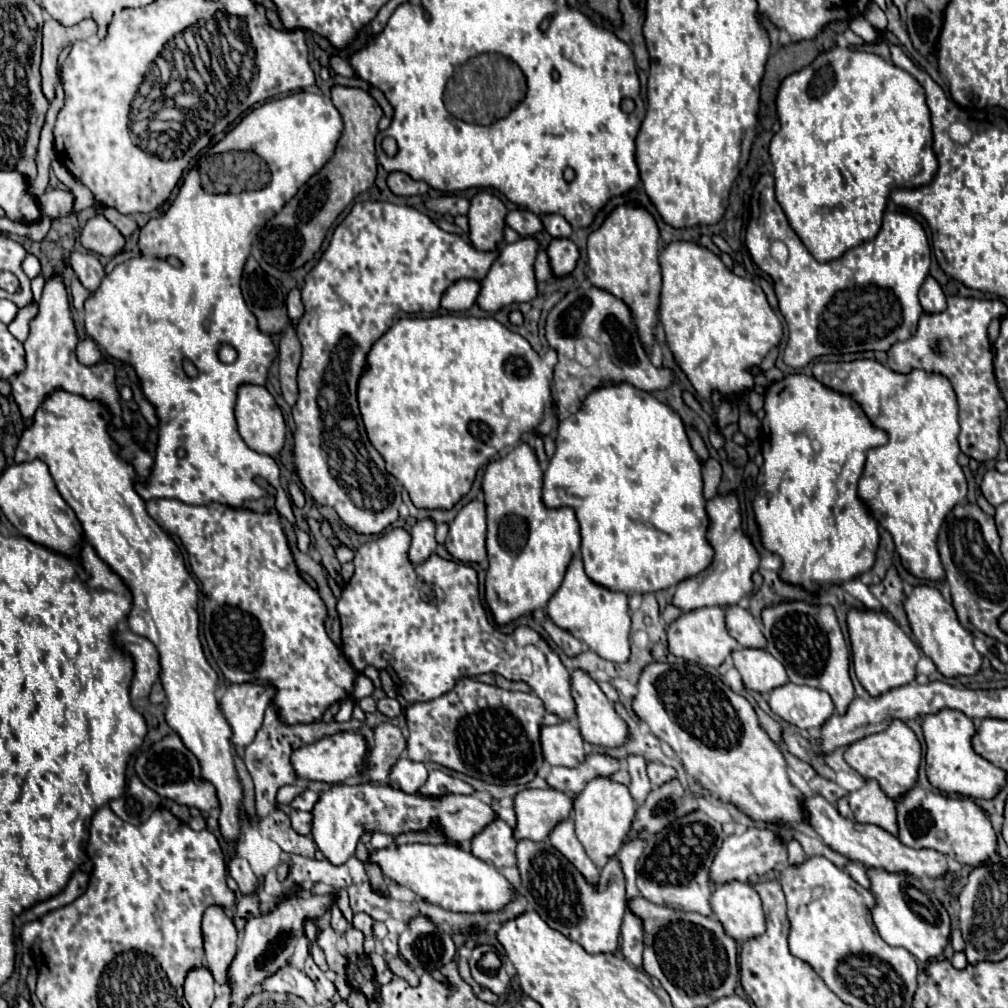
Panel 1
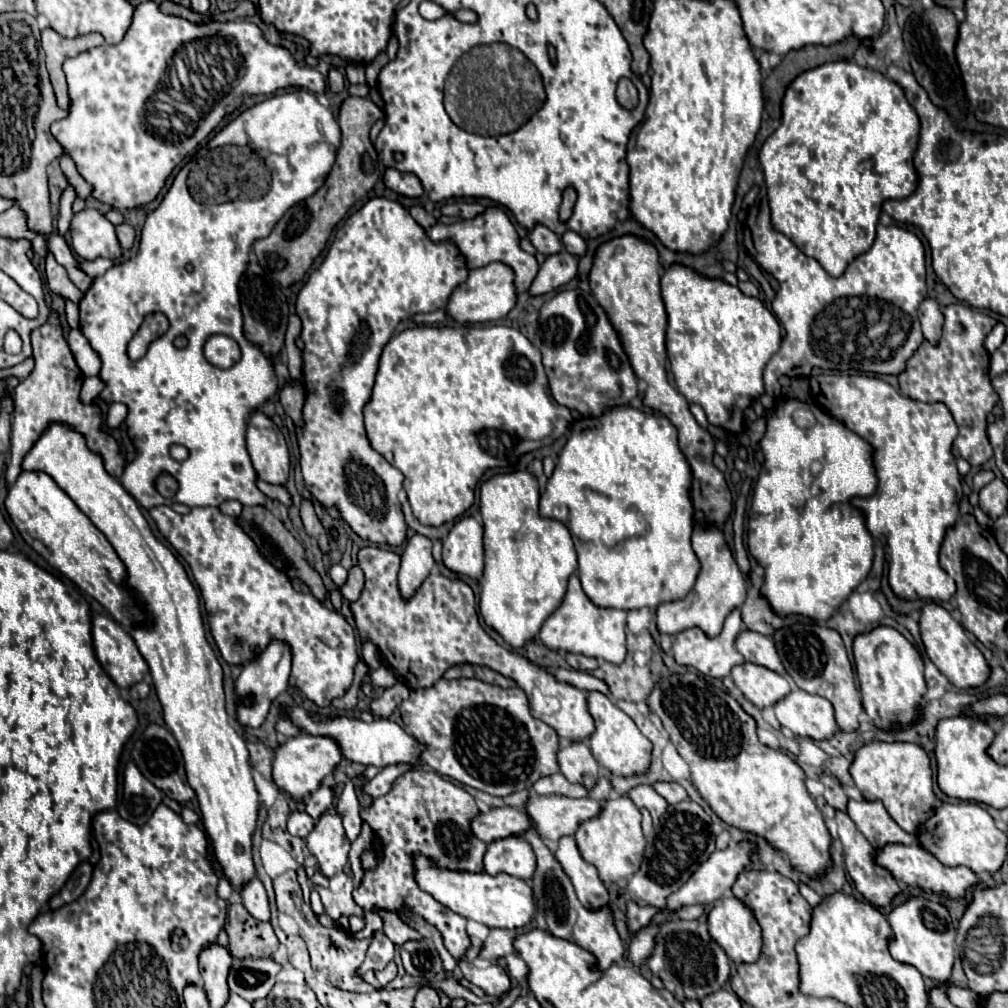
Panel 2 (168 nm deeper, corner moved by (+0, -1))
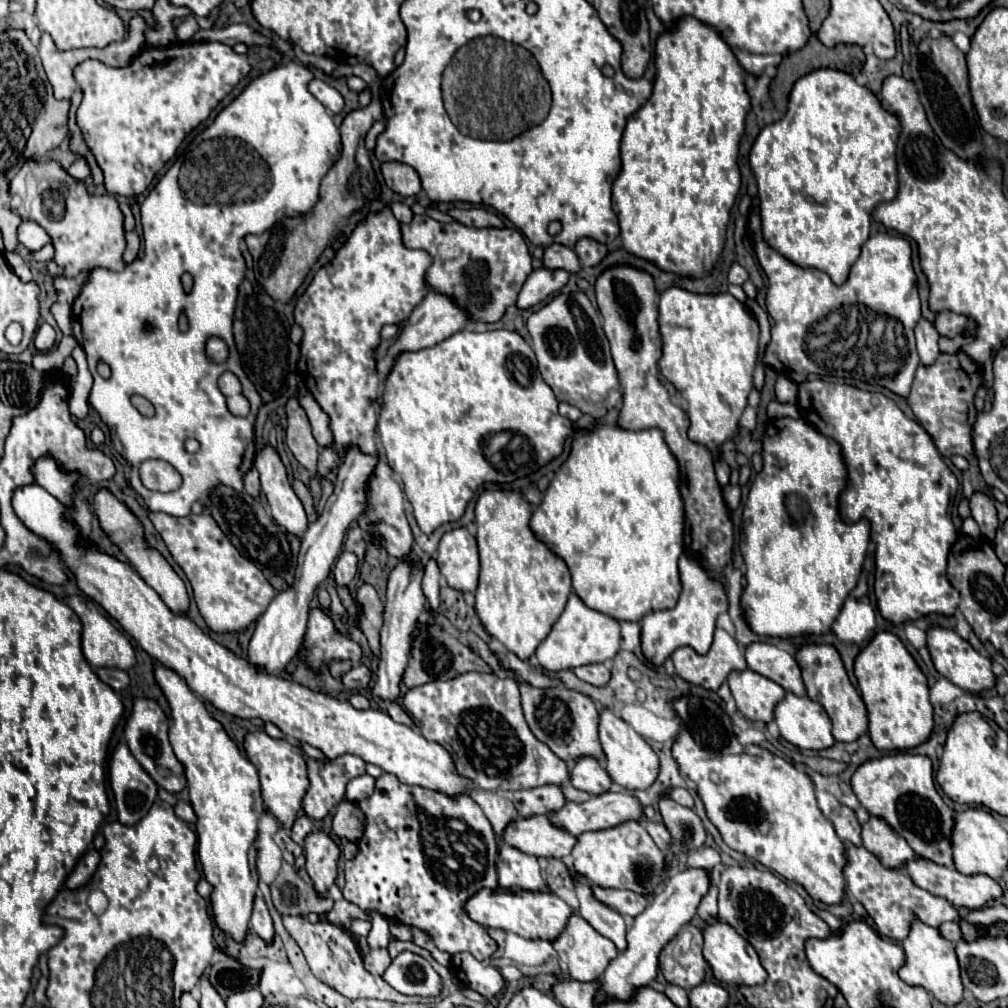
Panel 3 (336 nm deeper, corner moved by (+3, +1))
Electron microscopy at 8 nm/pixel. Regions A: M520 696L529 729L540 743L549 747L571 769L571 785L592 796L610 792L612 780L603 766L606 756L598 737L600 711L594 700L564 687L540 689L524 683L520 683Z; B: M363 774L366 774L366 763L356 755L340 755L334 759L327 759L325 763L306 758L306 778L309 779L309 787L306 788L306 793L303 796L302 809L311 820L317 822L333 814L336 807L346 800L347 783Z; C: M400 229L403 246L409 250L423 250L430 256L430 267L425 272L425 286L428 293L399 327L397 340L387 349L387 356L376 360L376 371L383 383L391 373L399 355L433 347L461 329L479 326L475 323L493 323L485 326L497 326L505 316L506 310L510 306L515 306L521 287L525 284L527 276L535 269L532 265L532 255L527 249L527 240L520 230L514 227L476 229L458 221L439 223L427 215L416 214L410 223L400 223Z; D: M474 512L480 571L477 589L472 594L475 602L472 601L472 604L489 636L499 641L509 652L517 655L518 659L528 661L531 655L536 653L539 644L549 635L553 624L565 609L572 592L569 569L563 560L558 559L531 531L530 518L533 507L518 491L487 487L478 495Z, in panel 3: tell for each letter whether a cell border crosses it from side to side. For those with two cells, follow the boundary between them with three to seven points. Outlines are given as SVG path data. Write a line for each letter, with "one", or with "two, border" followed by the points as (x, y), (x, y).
A: two, border (602, 763), (592, 756), (581, 756), (571, 769)
B: one
C: two, border (428, 291), (434, 290), (450, 298), (468, 317), (471, 325)
D: one

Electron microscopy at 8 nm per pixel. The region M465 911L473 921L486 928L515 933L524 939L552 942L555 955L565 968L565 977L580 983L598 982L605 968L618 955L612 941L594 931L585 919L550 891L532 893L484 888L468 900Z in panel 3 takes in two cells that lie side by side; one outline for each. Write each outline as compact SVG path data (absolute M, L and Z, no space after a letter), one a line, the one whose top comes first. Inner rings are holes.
M484 890L479 891L470 898L465 905L465 911L480 925L493 927L505 932L515 933L524 939L542 940L552 942L563 933L569 918L576 914L569 905L555 897L550 891L532 893L530 891L512 890Z
M573 914L569 918L569 923L563 933L555 941L552 941L552 947L554 947L555 955L558 956L558 961L565 968L565 977L580 983L598 982L605 968L618 955L615 944L594 931L593 927L590 927L589 923L579 914Z

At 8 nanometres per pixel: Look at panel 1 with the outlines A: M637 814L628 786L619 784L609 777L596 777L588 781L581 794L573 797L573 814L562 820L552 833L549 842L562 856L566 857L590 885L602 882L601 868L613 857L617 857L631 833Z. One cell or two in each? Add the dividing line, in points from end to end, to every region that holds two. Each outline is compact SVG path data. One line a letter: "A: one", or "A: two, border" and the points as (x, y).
A: two, border (571, 818), (574, 825), (574, 833), (583, 850), (600, 869)

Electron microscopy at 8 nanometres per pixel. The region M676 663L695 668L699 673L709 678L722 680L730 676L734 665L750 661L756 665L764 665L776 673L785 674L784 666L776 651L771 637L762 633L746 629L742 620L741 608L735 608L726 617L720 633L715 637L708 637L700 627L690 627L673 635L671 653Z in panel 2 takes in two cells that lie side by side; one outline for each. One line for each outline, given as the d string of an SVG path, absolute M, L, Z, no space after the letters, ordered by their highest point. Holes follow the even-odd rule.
M735 608L726 617L720 633L715 637L708 637L700 627L690 627L673 635L673 645L670 654L676 660L676 663L689 668L695 668L699 673L709 678L722 680L730 676L734 665L745 663L744 657L736 650L735 646L736 636L744 628L741 608Z
M744 628L736 636L735 646L745 661L756 663L756 665L764 665L764 667L768 667L776 673L785 674L784 666L781 664L771 637Z

